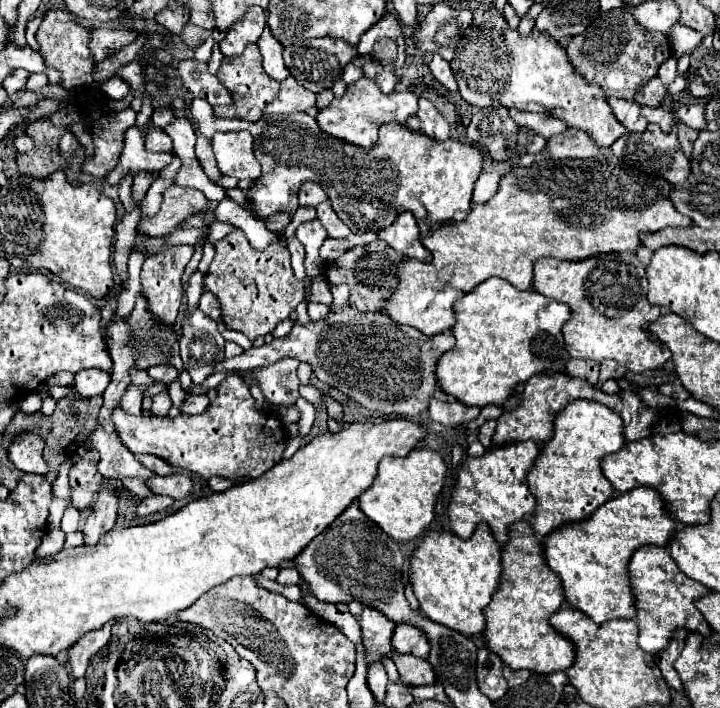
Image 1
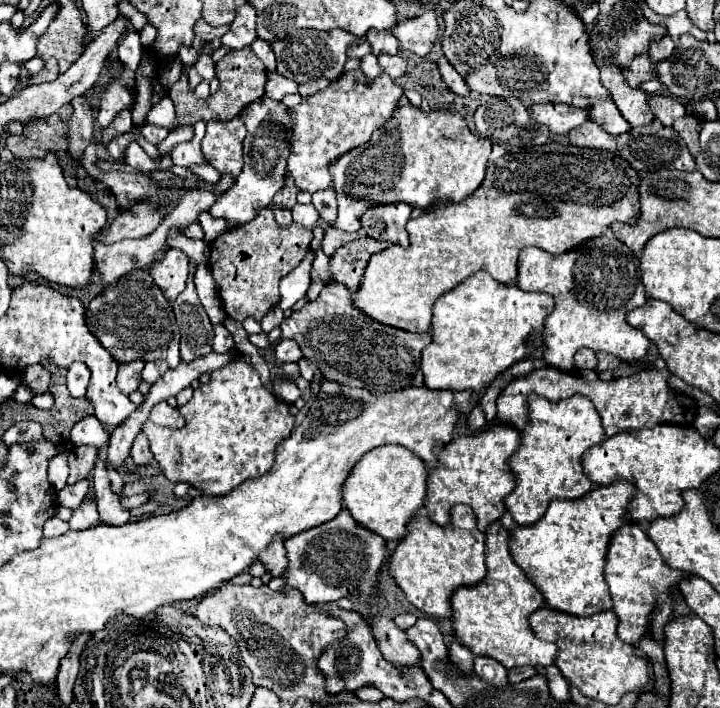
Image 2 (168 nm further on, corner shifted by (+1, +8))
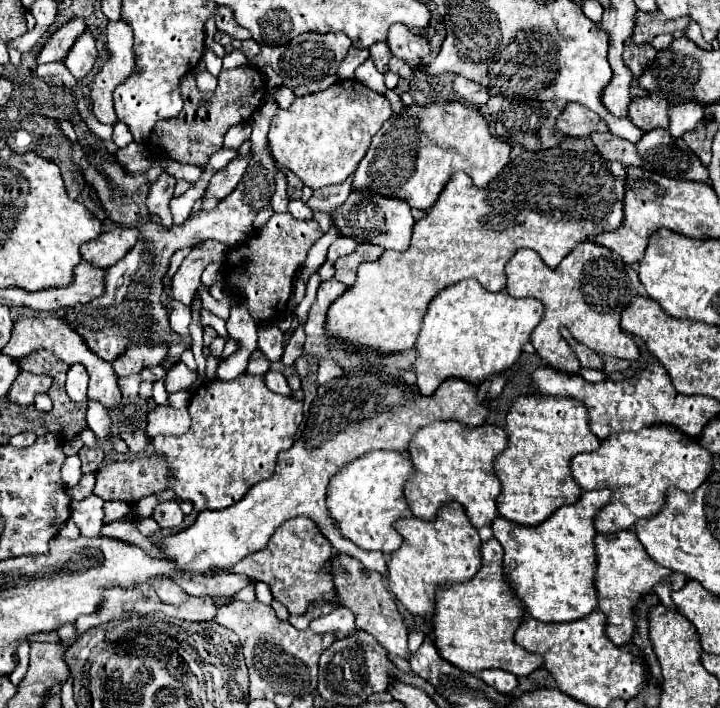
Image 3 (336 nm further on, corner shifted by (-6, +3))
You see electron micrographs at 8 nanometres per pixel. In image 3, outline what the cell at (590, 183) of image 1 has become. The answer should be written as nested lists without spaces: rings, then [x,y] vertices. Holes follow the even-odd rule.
[[[561,148],[521,152],[485,188],[473,186],[473,180],[465,172],[457,172],[437,202],[427,210],[425,218],[415,222],[407,252],[385,250],[379,260],[359,266],[355,286],[339,296],[327,312],[327,334],[357,346],[373,346],[375,350],[403,352],[413,348],[427,306],[443,288],[465,278],[477,278],[487,290],[501,292],[507,286],[505,266],[519,248],[536,250],[547,266],[555,268],[589,236],[619,228],[623,224],[625,178],[627,170],[619,162],[605,160],[597,152],[571,152]]]

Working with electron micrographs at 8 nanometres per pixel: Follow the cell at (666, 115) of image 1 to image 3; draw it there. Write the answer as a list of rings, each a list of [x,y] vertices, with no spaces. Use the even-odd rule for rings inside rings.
[[[683,102],[669,110],[669,132],[675,138],[681,138],[687,130],[703,120],[703,106],[699,102]]]

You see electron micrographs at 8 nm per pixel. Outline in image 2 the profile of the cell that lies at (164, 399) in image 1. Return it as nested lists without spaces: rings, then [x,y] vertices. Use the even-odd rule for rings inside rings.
[[[166,401],[158,403],[150,411],[150,421],[160,427],[168,427],[168,429],[180,429],[184,425],[184,417],[178,413],[178,409],[170,407]]]

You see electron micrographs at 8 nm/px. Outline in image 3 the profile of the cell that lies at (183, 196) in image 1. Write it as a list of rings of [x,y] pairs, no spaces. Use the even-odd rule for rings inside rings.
[[[115,226],[109,232],[103,232],[91,242],[85,242],[81,246],[83,260],[99,264],[103,268],[113,266],[119,262],[139,240],[139,228],[127,228],[127,226]]]

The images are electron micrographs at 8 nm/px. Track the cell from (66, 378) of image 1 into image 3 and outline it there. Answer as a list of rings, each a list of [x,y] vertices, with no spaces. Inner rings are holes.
[[[19,372],[15,384],[11,386],[11,392],[7,394],[7,398],[15,404],[21,406],[31,406],[35,394],[39,392],[47,392],[51,388],[51,378],[49,376],[37,376],[31,372]]]

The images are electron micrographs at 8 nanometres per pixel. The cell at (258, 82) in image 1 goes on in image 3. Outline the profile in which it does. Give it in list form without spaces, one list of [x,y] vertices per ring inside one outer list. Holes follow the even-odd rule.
[[[255,66],[221,70],[219,86],[215,88],[215,92],[207,92],[207,94],[201,94],[198,91],[195,74],[189,72],[181,80],[181,96],[185,100],[183,110],[179,112],[179,116],[167,118],[155,124],[155,130],[149,137],[147,145],[153,155],[156,154],[155,148],[159,148],[159,150],[165,150],[167,156],[179,160],[181,164],[203,166],[207,158],[223,146],[223,136],[227,128],[247,122],[255,112],[255,108],[259,108],[259,104],[265,100],[265,94],[267,94],[265,78]]]

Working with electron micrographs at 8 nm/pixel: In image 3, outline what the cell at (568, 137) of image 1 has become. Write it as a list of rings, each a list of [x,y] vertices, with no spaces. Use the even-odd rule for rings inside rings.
[[[593,132],[591,140],[593,140],[597,152],[601,156],[605,156],[607,160],[617,160],[623,166],[641,166],[635,144],[631,144],[631,142],[623,140],[623,138],[617,138],[611,132],[605,132],[605,134]]]

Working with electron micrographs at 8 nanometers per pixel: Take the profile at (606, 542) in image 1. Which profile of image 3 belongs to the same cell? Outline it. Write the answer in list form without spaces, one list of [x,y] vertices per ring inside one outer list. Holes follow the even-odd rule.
[[[611,490],[583,492],[573,506],[561,506],[539,526],[519,526],[505,518],[497,518],[493,536],[505,550],[505,574],[517,588],[515,592],[525,604],[525,610],[543,622],[573,622],[599,606],[595,588],[595,516],[609,504]]]

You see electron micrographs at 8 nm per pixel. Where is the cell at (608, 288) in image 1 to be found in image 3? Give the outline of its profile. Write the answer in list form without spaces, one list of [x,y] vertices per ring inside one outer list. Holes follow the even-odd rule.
[[[583,242],[575,248],[557,268],[549,268],[535,250],[519,250],[507,264],[507,292],[515,298],[537,298],[545,304],[545,316],[531,334],[531,342],[541,358],[549,362],[551,368],[579,374],[581,366],[575,358],[573,348],[561,336],[561,328],[571,330],[571,334],[595,350],[597,354],[607,354],[623,360],[637,360],[639,346],[635,340],[621,330],[621,312],[641,294],[641,280],[635,264],[625,264],[617,252],[607,246]]]

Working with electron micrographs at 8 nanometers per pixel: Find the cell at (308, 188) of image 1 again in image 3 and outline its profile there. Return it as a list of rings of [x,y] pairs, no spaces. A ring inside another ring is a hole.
[[[339,80],[327,90],[307,94],[303,98],[295,98],[295,102],[287,110],[279,110],[275,114],[271,122],[271,130],[269,130],[271,152],[281,170],[291,170],[293,174],[301,178],[305,186],[313,190],[323,188],[323,186],[341,184],[355,172],[357,164],[361,162],[361,158],[365,156],[371,144],[371,138],[381,130],[383,122],[391,116],[393,116],[391,102],[383,94],[367,88],[365,84],[357,80]]]

